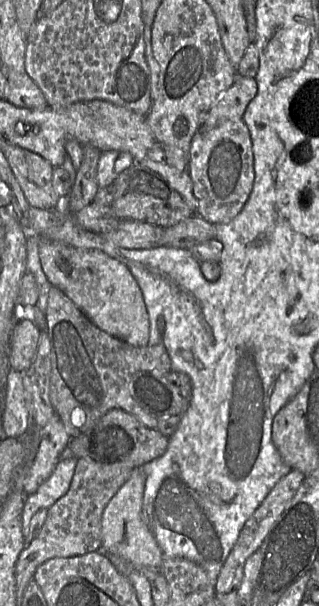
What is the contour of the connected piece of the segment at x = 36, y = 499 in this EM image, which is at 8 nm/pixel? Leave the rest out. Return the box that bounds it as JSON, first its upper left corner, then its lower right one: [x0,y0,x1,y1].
[22,456,77,537]

